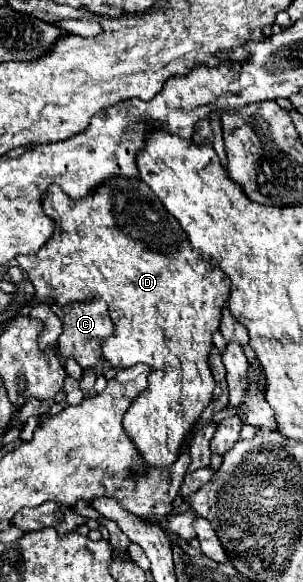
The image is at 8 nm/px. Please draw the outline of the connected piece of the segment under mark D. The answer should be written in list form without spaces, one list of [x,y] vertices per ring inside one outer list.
[[[108,178],[108,182],[100,182],[100,186],[96,186],[96,190],[92,194],[88,194],[88,198],[80,198],[80,200],[72,200],[68,198],[68,194],[64,194],[58,186],[50,186],[44,192],[42,198],[42,210],[48,218],[52,218],[56,222],[54,234],[52,238],[40,248],[38,254],[32,256],[16,256],[16,262],[20,264],[20,268],[28,274],[34,290],[36,290],[36,300],[46,302],[46,298],[52,298],[60,304],[70,304],[70,302],[84,302],[88,298],[102,298],[108,304],[110,310],[110,318],[114,322],[114,334],[110,338],[106,338],[102,342],[102,354],[104,358],[114,366],[114,368],[128,368],[132,364],[148,364],[152,368],[150,376],[148,376],[148,388],[134,400],[134,404],[128,408],[126,416],[124,416],[124,430],[128,432],[128,436],[132,438],[132,442],[136,444],[138,452],[142,454],[144,462],[148,466],[170,466],[176,462],[178,452],[182,448],[182,442],[188,438],[194,422],[200,418],[202,410],[208,406],[208,402],[212,400],[212,390],[214,390],[214,378],[208,366],[208,352],[212,346],[212,334],[218,330],[220,326],[220,316],[222,316],[222,306],[228,300],[230,294],[230,280],[228,276],[220,270],[218,262],[214,258],[208,258],[206,254],[200,254],[198,250],[194,250],[184,234],[184,230],[180,228],[180,224],[176,222],[176,218],[172,214],[168,214],[168,210],[164,210],[164,204],[156,198],[156,194],[138,178]]]

